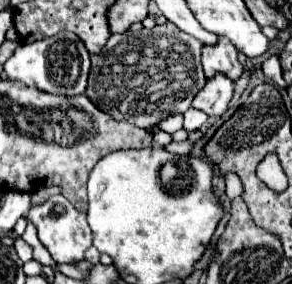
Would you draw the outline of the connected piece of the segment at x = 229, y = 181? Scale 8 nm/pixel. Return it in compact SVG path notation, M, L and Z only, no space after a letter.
M228 172L225 175L225 194L229 199L234 199L237 195L241 195L243 192L243 186L239 177Z

